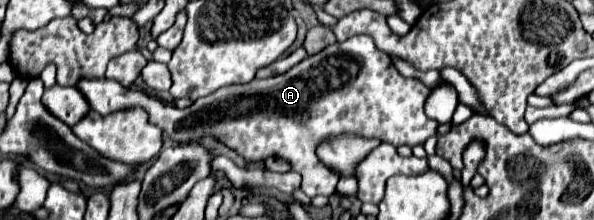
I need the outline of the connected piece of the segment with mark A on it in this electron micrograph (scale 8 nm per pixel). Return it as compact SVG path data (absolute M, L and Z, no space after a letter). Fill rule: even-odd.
M352 36L346 42L336 42L316 56L304 58L286 74L220 88L184 110L162 104L144 92L124 88L108 78L82 80L76 88L88 100L90 108L102 116L142 106L150 122L160 126L174 142L196 142L210 134L246 160L266 160L268 156L286 158L292 170L302 174L300 188L308 198L320 194L330 196L338 182L338 174L330 172L316 158L316 146L328 136L354 132L398 148L402 144L424 144L426 138L436 136L438 128L438 122L424 114L428 86L420 80L404 78L388 54L374 46L370 36Z

